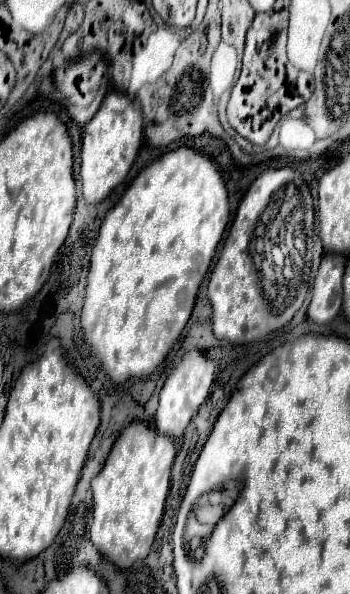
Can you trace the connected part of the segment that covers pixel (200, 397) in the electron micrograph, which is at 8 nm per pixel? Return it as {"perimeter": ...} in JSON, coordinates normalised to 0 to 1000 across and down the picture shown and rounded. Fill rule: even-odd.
{"perimeter":[[[569,588],[534,591],[517,601],[517,608],[489,621],[489,628],[477,631],[466,655],[454,662],[454,685],[449,685],[449,695],[443,695],[449,726],[489,732],[489,736],[517,736],[529,729],[546,702],[563,695],[569,682],[597,668],[609,638],[614,638],[614,608],[603,608]]]}

